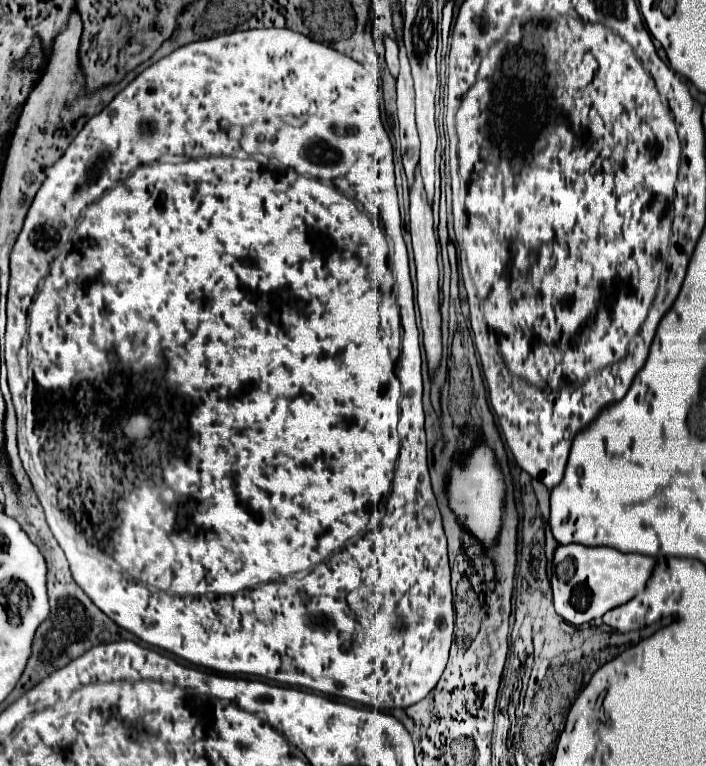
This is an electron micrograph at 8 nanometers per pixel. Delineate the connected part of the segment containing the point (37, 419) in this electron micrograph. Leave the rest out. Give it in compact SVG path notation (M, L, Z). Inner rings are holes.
M264 28L264 30L246 30L246 32L232 32L232 34L226 34L226 36L216 36L216 38L210 38L210 40L198 40L198 42L192 42L192 44L186 44L186 46L182 46L182 48L178 48L178 50L174 50L174 52L172 52L172 54L168 54L168 56L164 56L164 58L162 58L162 60L158 60L158 62L156 62L156 64L152 64L152 66L148 66L148 68L146 68L146 70L144 70L144 72L142 72L142 74L140 74L140 76L138 76L138 78L136 78L136 80L132 80L132 82L130 82L130 84L128 84L128 86L126 86L126 88L124 88L124 90L122 90L122 92L120 92L120 94L118 94L118 96L116 96L116 98L114 98L114 100L112 100L112 102L110 102L110 104L108 104L108 106L106 106L106 108L104 108L104 110L102 110L102 112L100 112L100 114L96 114L96 116L94 116L94 118L90 118L90 120L88 120L88 122L86 122L86 126L84 126L84 128L82 128L82 130L80 130L80 134L78 134L78 136L76 136L76 138L74 138L74 142L72 142L72 144L70 144L70 146L68 146L68 150L66 150L66 152L64 152L64 156L62 156L62 158L60 158L60 160L58 160L58 162L56 162L56 164L54 164L54 166L52 166L52 170L48 170L48 178L46 178L46 180L44 180L44 186L40 186L40 190L38 190L38 194L36 194L36 198L34 198L34 202L32 202L32 206L30 206L30 210L28 210L28 218L26 218L26 222L24 222L24 228L22 228L22 232L20 232L20 236L18 236L18 240L16 240L16 244L14 244L14 248L12 248L12 254L10 254L10 281L9 281L9 289L8 289L8 326L6 326L6 368L8 368L8 384L10 384L10 392L12 392L12 400L14 400L14 406L16 406L16 414L18 414L18 448L20 448L20 458L22 458L22 464L24 464L24 470L26 470L26 472L28 472L28 476L30 476L30 480L32 480L32 486L34 486L34 492L36 492L36 494L38 494L38 500L40 500L40 504L42 504L42 508L44 508L44 512L46 512L46 520L48 520L48 526L50 526L50 530L52 530L52 534L54 534L54 538L56 538L56 540L58 540L58 544L60 544L60 548L62 548L62 550L64 550L64 554L66 554L66 558L68 558L68 562L70 562L70 570L72 570L72 576L74 576L74 580L76 580L76 584L78 584L78 586L80 586L80 588L82 588L82 590L84 590L84 592L86 592L86 594L88 594L88 598L90 598L90 600L92 600L92 602L94 602L94 604L96 604L96 606L98 606L98 608L100 608L100 610L102 610L102 612L104 612L104 614L106 614L106 616L108 616L108 618L112 618L112 620L114 620L114 622L116 622L116 624L118 624L118 626L120 626L120 628L124 628L124 630L128 630L128 632L132 632L132 634L136 634L136 636L138 636L138 638L140 638L140 640L144 640L144 642L146 642L146 644L152 644L152 646L158 646L158 648L164 648L164 650L166 650L166 652L172 652L172 654L176 654L176 656L180 656L180 658L184 658L184 660L188 660L188 662L189 662L189 663L190 663L190 664L192 664L192 665L194 665L194 666L197 666L197 667L199 667L199 666L200 666L200 667L202 667L202 668L210 668L210 670L214 670L214 672L220 672L220 674L256 674L256 676L259 676L259 677L261 677L261 678L264 678L264 679L269 679L269 680L273 680L273 681L276 681L276 682L277 682L277 683L280 683L280 684L288 684L288 686L302 686L302 688L308 688L308 689L310 689L310 690L313 690L313 691L316 691L316 692L322 692L322 694L324 694L324 695L325 695L325 696L332 696L332 697L335 697L335 698L337 698L337 697L339 697L339 698L348 698L348 700L354 700L354 702L356 702L356 703L359 703L359 704L362 704L362 705L365 705L365 706L369 706L369 707L372 707L372 708L378 708L378 710L390 710L390 708L408 708L408 707L409 707L409 706L412 706L412 704L416 704L416 702L420 702L420 700L422 700L422 698L426 698L426 696L428 696L428 694L430 694L430 690L432 690L432 688L434 688L434 686L436 686L436 684L438 684L438 680L440 680L440 676L442 676L442 672L444 672L444 668L446 668L446 662L448 662L448 658L449 658L449 651L450 651L450 647L451 647L451 644L452 644L452 640L453 640L453 633L454 633L454 625L455 625L455 615L454 615L454 614L455 614L455 611L454 611L454 605L453 605L453 594L452 594L452 588L451 588L451 569L450 569L450 566L449 566L449 559L448 559L448 552L446 552L446 534L444 534L444 528L442 528L442 516L440 516L440 510L438 510L438 504L436 504L436 498L434 498L434 492L432 492L432 484L430 484L430 472L428 472L428 460L426 460L426 434L425 434L425 429L424 429L424 423L425 423L425 414L424 414L424 410L423 410L423 403L422 403L422 397L423 397L423 381L422 381L422 373L421 373L421 370L422 370L422 369L421 369L421 366L422 366L422 358L421 358L421 349L420 349L420 338L418 338L418 328L417 328L417 325L416 325L416 318L415 318L415 301L414 301L414 290L413 290L413 286L412 286L412 282L411 282L411 277L410 277L410 269L409 269L409 259L408 259L408 252L407 252L407 247L406 247L406 244L405 244L405 241L404 241L404 238L403 238L403 229L402 229L402 225L403 225L403 223L402 223L402 218L401 218L401 215L400 215L400 209L399 209L399 202L398 202L398 195L397 195L397 189L396 189L396 185L395 185L395 174L394 174L394 163L393 163L393 147L392 147L392 144L391 144L391 141L390 141L390 138L388 138L388 134L386 134L386 130L384 130L384 124L382 124L382 118L380 118L380 98L382 98L382 86L380 86L380 76L378 76L378 72L370 72L370 70L366 70L366 68L364 68L364 66L362 66L362 64L358 64L358 62L356 62L356 60L352 60L352 58L348 58L348 56L344 56L344 54L340 54L340 52L336 52L336 50L332 50L332 48L328 48L328 46L326 46L326 44L322 44L322 42L314 42L314 40L310 40L310 38L308 38L308 36L304 36L304 34L298 34L298 32L292 32L292 30L288 30L288 28L282 28L282 30L278 30L278 28ZM144 122L152 122L152 132L142 132L142 124L144 124ZM42 278L44 278L44 286L42 286L42 290L38 290L38 282L40 282L40 280L42 280ZM24 340L26 340L26 348L28 348L28 372L26 372L26 376L24 376L24 374L22 374L22 366L20 366L20 360L18 360L18 354L20 354L20 348L22 348L22 344L24 344ZM310 566L318 566L318 568L314 568L314 570L312 570L312 572L310 572L310 574L308 574L308 576L306 576L306 570L308 570L308 568L310 568ZM360 586L364 586L364 590L360 590L360 594L350 594L350 592L352 592L352 590L356 590L356 588L360 588ZM368 586L380 586L380 588L382 588L382 590L384 590L384 594L382 594L382 590L380 590L380 594L376 594L376 590L368 590Z

